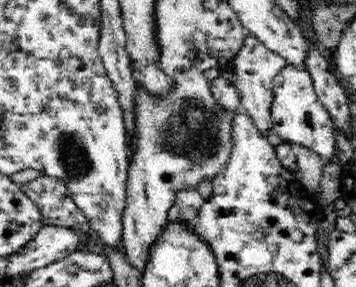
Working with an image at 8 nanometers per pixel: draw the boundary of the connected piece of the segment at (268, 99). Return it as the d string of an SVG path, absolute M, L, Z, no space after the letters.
M247 33L243 39L243 46L233 57L232 77L236 88L240 90L240 109L250 116L251 123L255 126L263 137L267 137L268 131L272 129L271 103L273 100L274 77L287 66L286 60L282 56L271 52L257 37Z

